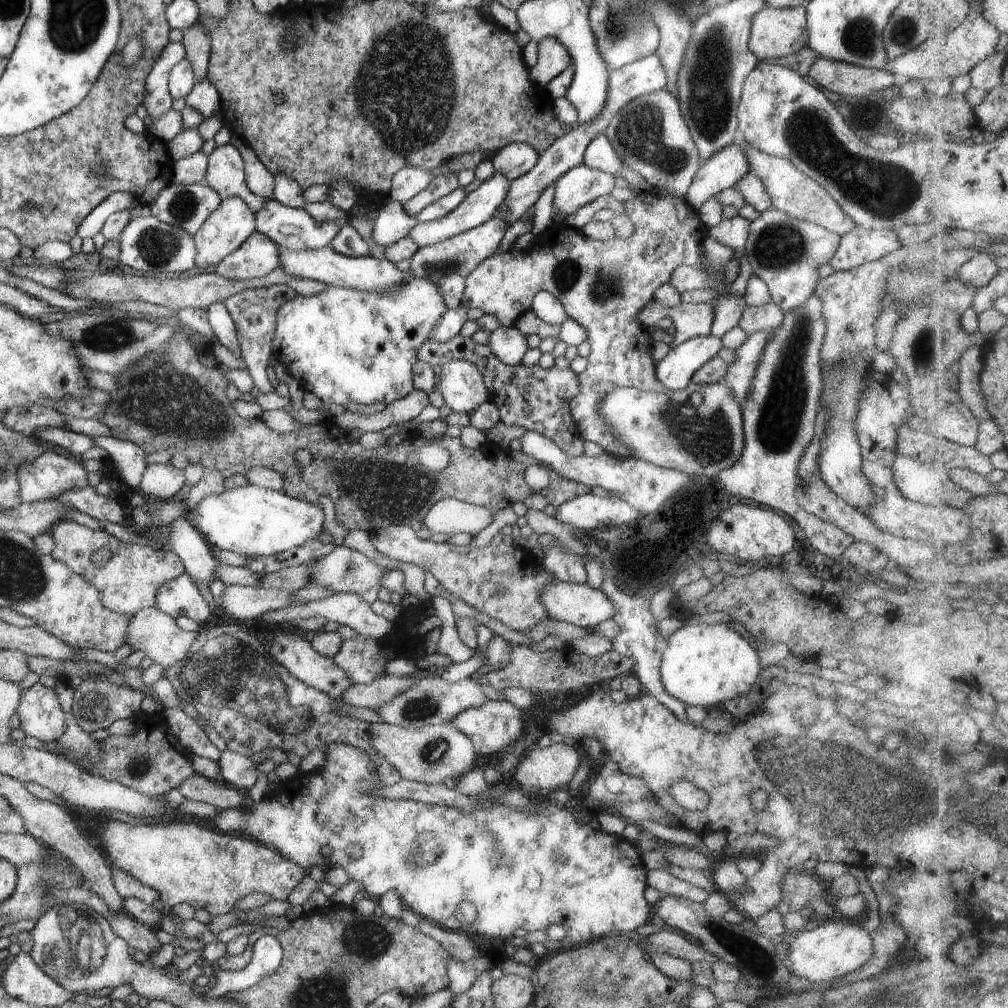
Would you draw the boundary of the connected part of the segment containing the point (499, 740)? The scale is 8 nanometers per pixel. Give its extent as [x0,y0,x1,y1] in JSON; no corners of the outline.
[448,700,523,757]

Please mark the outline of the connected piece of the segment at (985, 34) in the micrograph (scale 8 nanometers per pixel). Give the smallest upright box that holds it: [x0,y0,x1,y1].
[881,17,1000,80]

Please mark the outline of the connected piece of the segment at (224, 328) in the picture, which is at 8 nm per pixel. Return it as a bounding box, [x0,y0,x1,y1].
[207,302,241,358]

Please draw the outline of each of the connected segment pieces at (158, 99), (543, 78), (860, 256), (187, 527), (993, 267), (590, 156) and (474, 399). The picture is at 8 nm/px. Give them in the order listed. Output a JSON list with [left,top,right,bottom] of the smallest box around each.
[[142,39,185,120],[528,36,570,89],[827,226,900,271],[165,516,218,588],[958,252,999,290],[582,132,623,174],[437,360,488,412]]

